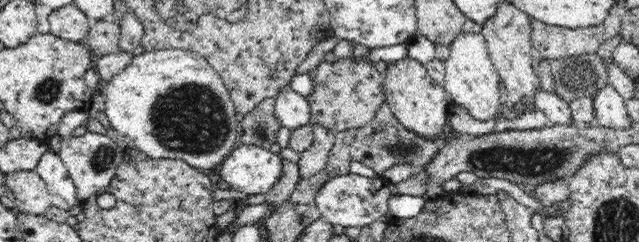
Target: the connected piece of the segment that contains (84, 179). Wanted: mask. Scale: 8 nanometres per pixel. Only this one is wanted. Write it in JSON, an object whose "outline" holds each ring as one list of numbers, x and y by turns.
{"outline":[[86,131,82,136,70,136,62,142,60,148,60,158,66,163,69,175,76,183,78,189,78,200,85,201,91,196,100,194,112,182,118,166,122,164,122,156,124,151,116,142,104,134,92,133]]}

